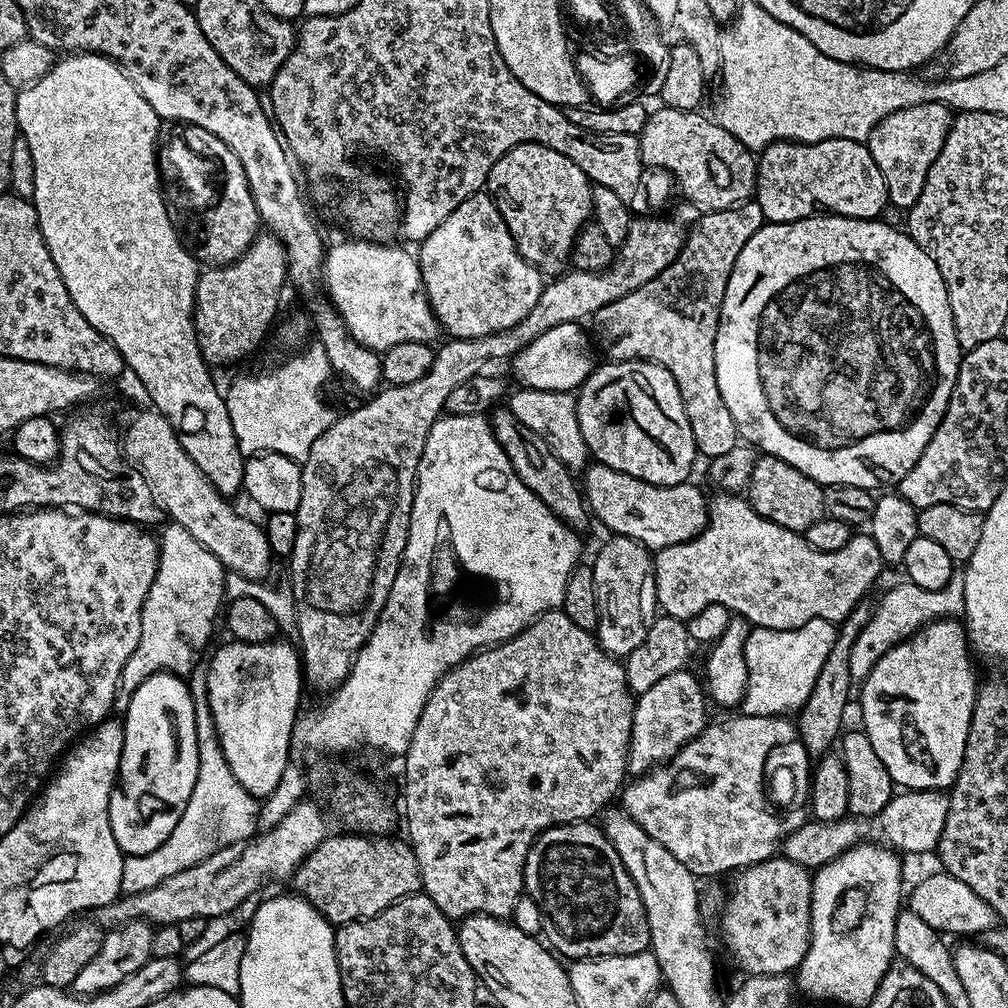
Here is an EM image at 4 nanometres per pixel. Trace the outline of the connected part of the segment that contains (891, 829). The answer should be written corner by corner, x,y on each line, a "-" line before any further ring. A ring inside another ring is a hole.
900,790
891,802
876,816
849,815
842,820
806,822
798,826
782,841
783,859
798,862
809,870
822,867
826,862
838,858
856,844
879,842
897,853
936,852
942,838
942,826
946,815
946,796
940,790

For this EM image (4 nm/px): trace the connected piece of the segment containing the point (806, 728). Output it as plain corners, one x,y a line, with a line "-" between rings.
861,602
854,606
854,610
850,610
850,614
844,620
839,621
834,650
830,650
826,662
822,662
822,670
818,670
818,679
814,681
814,690
810,690
810,698
806,698
806,702
798,710
794,723
809,757
819,758
825,755
831,749
828,747
837,743
845,727
844,711
848,708
848,696
851,697
854,692
850,684
850,654
855,639
871,618
872,611
871,603

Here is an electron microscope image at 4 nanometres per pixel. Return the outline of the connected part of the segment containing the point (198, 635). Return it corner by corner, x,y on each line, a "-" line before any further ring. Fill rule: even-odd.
168,522
163,525
164,537
159,537
160,561
158,562
158,574
154,578
154,586
150,586
150,594
146,594
146,602
142,606
142,638
138,638
138,646
134,646
134,654
122,666
120,681
116,687
116,703
114,705
117,713
124,713
128,709
130,698
134,690
146,678
150,678
159,672
171,672
174,676
188,678
201,663
200,655
204,652
204,647
208,644
208,639
212,636
212,627
216,624
216,615
221,615
222,605
226,597
224,592
224,582
226,569
182,526

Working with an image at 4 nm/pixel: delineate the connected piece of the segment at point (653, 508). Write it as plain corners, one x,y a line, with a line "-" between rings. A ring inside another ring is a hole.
599,462
589,463
582,473
582,491
589,513
596,516
614,536
625,536
634,542
643,544
649,550
669,548
687,540
693,540
699,532
708,525
709,497
704,496
700,488
695,488
692,482
675,484
674,486
658,486
650,482
642,482
642,478
634,478
630,474
615,472
610,466

